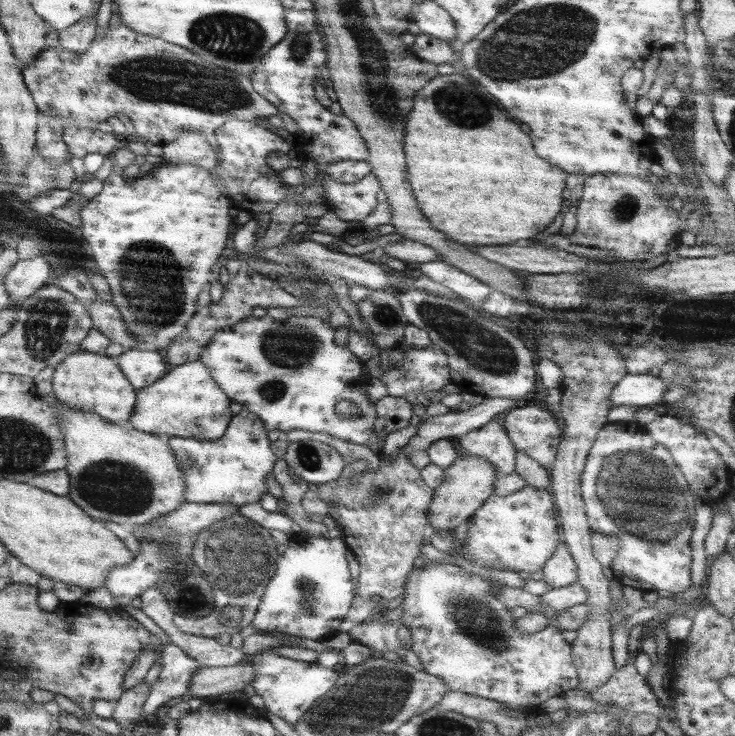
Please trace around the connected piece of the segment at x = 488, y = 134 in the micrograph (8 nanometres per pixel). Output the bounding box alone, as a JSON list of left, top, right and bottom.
[403,74,565,246]

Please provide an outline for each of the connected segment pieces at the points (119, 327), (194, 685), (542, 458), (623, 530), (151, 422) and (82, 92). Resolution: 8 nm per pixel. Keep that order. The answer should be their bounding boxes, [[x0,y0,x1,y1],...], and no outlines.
[[89,300,136,351],[187,664,253,698],[502,406,561,470],[579,422,694,598],[126,362,233,441],[21,12,277,168]]

